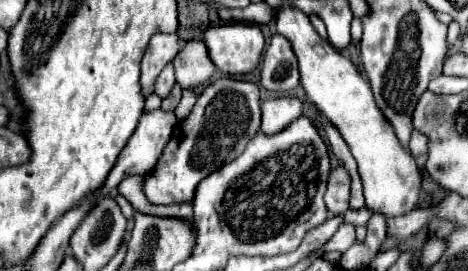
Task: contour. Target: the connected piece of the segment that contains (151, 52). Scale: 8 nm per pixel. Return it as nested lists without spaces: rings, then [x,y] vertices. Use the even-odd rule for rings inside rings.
[[[156,33],[156,37],[152,37],[146,49],[146,55],[142,59],[140,83],[142,83],[144,95],[150,95],[154,91],[154,79],[164,69],[164,65],[174,59],[178,49],[180,49],[180,39],[176,33]]]

